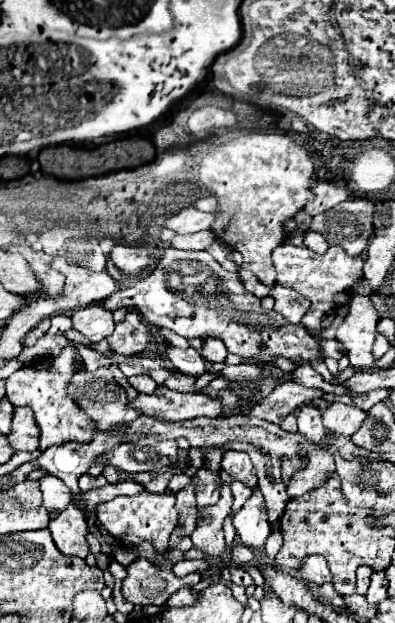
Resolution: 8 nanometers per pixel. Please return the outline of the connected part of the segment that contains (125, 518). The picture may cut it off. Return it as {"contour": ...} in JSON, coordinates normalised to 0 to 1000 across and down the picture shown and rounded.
{"contour":[[[301,795],[271,807],[246,811],[246,836],[266,846],[266,852],[296,865],[306,878],[337,878],[357,868],[382,868],[397,884],[418,884],[428,878],[428,862],[443,849],[448,820],[443,820],[443,795]]]}

